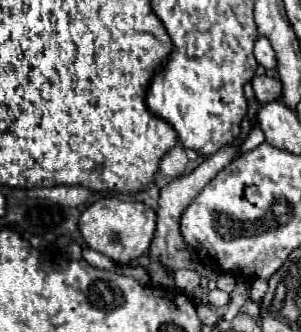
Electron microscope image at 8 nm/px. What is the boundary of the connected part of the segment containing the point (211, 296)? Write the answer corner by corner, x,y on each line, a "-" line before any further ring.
214,289
214,291
208,293
208,303
210,303
212,307
216,307
216,309
226,307
228,301
230,301
230,295
224,293
224,291
220,291
220,289

